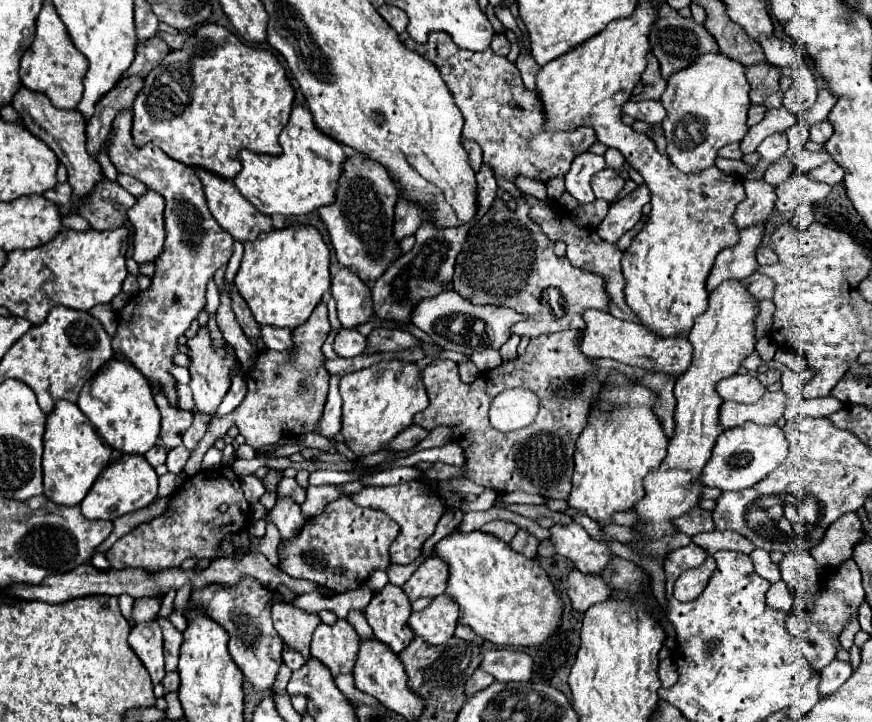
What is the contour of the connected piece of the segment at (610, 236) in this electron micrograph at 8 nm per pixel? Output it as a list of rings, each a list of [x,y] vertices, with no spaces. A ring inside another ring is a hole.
[[[642,183],[630,195],[616,201],[614,205],[610,205],[606,219],[596,229],[598,235],[608,243],[616,243],[626,231],[630,231],[640,221],[642,207],[650,201],[648,191],[650,189],[646,187],[646,183]]]

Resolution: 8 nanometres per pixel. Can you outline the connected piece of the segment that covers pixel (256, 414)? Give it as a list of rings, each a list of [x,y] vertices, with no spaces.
[[[320,303],[306,323],[292,329],[292,343],[294,347],[290,351],[274,351],[266,349],[258,353],[256,363],[252,369],[244,373],[248,393],[244,401],[226,417],[212,417],[210,427],[204,435],[204,439],[198,443],[198,449],[190,455],[186,463],[186,473],[196,475],[200,471],[200,461],[204,455],[204,449],[214,445],[218,437],[224,437],[226,431],[236,425],[240,429],[240,435],[246,437],[246,443],[254,449],[262,449],[264,445],[278,443],[284,437],[296,437],[304,433],[312,433],[316,419],[320,419],[326,395],[328,395],[328,381],[330,373],[326,369],[326,355],[322,353],[322,345],[330,333],[330,321],[328,321],[328,309],[324,303]]]

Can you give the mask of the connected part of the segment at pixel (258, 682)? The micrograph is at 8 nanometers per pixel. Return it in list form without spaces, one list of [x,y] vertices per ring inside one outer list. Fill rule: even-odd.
[[[242,579],[240,587],[206,587],[204,591],[192,591],[190,605],[198,605],[208,611],[224,629],[230,633],[230,655],[252,683],[254,691],[274,697],[274,681],[282,663],[282,639],[276,633],[270,617],[272,593],[266,587],[260,587],[254,579]]]

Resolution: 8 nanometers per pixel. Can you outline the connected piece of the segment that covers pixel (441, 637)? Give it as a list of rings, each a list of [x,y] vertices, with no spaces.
[[[436,597],[424,611],[412,613],[408,627],[428,645],[446,643],[458,625],[458,605],[450,597]]]

